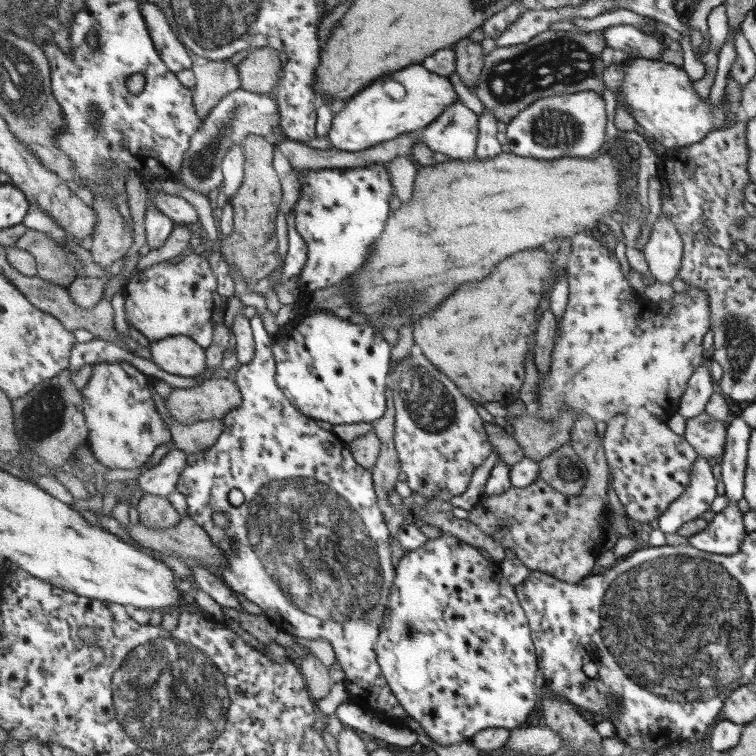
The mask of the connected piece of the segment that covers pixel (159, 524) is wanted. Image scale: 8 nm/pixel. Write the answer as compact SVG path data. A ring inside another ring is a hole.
M147 493L137 504L139 520L147 526L155 529L167 529L177 525L181 519L181 514L173 508L173 504L167 497Z

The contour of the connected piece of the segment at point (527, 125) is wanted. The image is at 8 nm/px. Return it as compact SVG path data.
M581 90L575 94L540 98L503 128L511 153L548 161L567 156L595 156L605 142L605 124L607 116L601 95L593 90Z

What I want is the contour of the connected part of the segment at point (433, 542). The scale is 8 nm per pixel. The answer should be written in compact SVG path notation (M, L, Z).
M442 534L440 537L427 539L425 545L406 551L398 562L396 572L391 595L389 595L389 609L385 611L385 624L381 629L381 636L377 639L376 650L385 679L388 679L389 687L392 688L392 692L398 698L406 714L420 723L431 741L444 747L465 743L468 739L472 740L480 731L489 728L519 729L529 720L531 712L535 710L535 702L541 700L542 686L536 643L532 637L528 615L517 596L516 587L503 586L503 576L501 576L499 566L487 560L477 547L452 535Z

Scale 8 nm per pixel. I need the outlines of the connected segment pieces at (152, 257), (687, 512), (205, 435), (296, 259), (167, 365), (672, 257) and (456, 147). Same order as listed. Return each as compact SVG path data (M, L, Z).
M178 226L169 236L169 239L161 247L151 250L146 256L140 257L138 269L147 269L155 264L171 260L189 246L189 240L194 236L191 235L187 226Z
M698 457L691 470L687 488L670 502L653 524L667 536L675 534L686 522L701 517L703 512L710 509L711 501L720 493L719 485L711 473L711 462Z
M154 385L150 386L150 388L151 398L153 398L159 414L161 414L163 422L165 422L173 434L173 446L183 449L183 451L187 452L187 456L189 456L205 451L217 443L219 436L225 430L223 418L213 418L199 421L195 424L181 424L181 422L171 418L165 401L159 396Z
M295 208L288 214L287 220L290 242L287 252L288 256L284 260L282 278L274 282L275 284L285 282L285 280L289 280L292 276L301 275L308 262L307 242L298 232L298 221Z
M170 337L150 343L151 360L177 376L194 377L208 368L206 349L190 337Z
M659 214L642 250L650 279L662 286L678 278L682 248L672 225Z
M461 102L447 109L433 124L422 131L423 143L434 153L440 152L455 161L475 159L480 138L480 117Z

